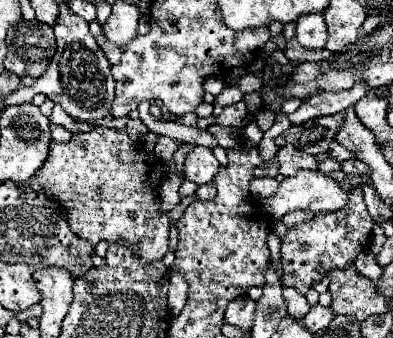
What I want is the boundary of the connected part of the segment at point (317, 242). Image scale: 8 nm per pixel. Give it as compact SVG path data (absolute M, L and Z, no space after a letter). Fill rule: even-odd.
M338 182L346 192L350 192L350 200L346 202L346 208L338 212L322 212L314 216L310 222L292 226L282 236L282 250L280 250L280 262L284 270L284 286L296 288L302 296L314 286L314 282L322 280L326 272L342 270L346 264L352 264L360 252L370 246L370 234L374 228L374 220L366 210L364 204L364 192L362 186L352 186L348 182Z

